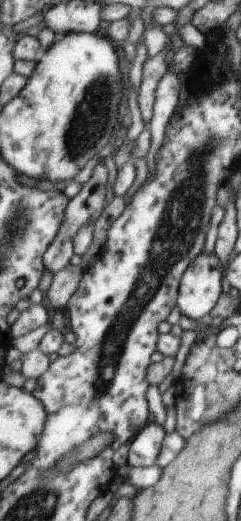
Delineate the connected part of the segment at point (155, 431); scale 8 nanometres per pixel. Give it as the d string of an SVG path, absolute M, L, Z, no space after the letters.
M157 422L148 423L148 427L141 431L131 444L129 464L135 467L156 466L164 449L167 434L164 426Z

